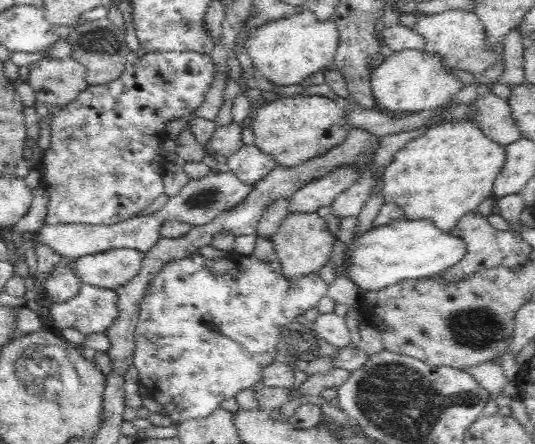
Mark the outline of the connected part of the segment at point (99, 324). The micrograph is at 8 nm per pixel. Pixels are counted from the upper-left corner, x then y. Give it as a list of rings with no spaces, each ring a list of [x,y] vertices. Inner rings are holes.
[[[81,284],[77,296],[65,302],[52,302],[48,307],[57,328],[75,328],[84,335],[106,332],[119,318],[117,291]]]

